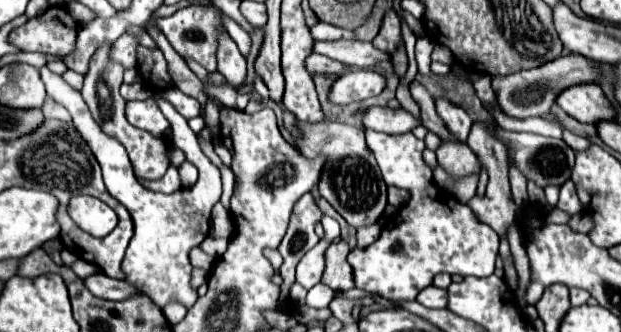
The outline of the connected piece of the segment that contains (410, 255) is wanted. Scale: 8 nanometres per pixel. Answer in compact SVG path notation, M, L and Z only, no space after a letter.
M365 130L365 136L367 136L367 146L375 154L387 186L397 186L411 192L411 200L403 208L399 208L397 214L387 218L377 242L373 242L365 250L355 248L347 256L355 274L355 286L369 294L377 292L387 300L415 300L415 296L423 288L431 286L433 276L439 272L461 274L461 276L491 276L499 254L499 234L495 234L495 230L479 222L475 214L471 214L471 208L467 204L461 204L451 192L433 184L433 172L421 158L425 142L415 138L411 132L393 136L393 134Z

